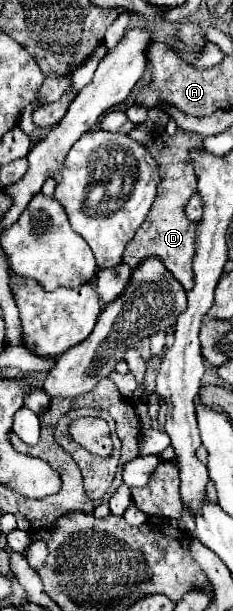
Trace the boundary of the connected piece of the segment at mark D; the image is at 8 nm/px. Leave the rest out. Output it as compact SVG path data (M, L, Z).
M178 128L174 136L168 136L164 130L152 132L152 140L146 146L146 150L156 160L162 182L158 184L156 200L144 224L138 228L136 236L124 250L124 264L128 264L130 268L138 268L146 258L158 256L164 262L164 266L170 270L170 274L182 284L184 290L190 290L194 284L192 258L194 258L196 224L188 222L188 218L184 216L184 204L188 202L188 198L196 194L196 174L194 174L194 162L190 158L190 152L194 148L202 148L202 136L196 132L184 132L182 128Z

